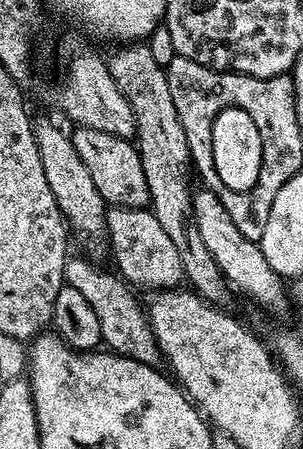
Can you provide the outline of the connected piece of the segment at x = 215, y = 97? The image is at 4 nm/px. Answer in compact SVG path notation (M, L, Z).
M177 56L170 65L168 86L190 152L212 147L212 124L224 108L252 108L251 112L256 112L256 104L244 104L244 100L240 100L237 106L234 104L236 96L252 96L252 100L256 100L256 76L242 76L239 72L216 72L184 56Z

